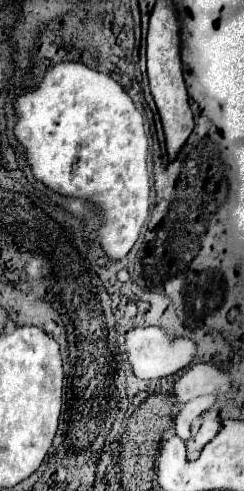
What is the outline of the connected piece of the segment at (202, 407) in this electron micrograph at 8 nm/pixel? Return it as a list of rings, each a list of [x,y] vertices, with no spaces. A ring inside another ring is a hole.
[[[206,395],[206,397],[198,397],[198,399],[192,399],[190,403],[186,403],[176,419],[174,419],[174,433],[180,437],[180,439],[188,439],[188,431],[190,431],[190,425],[196,417],[200,417],[204,411],[208,411],[212,405],[214,405],[216,397],[214,395]]]

